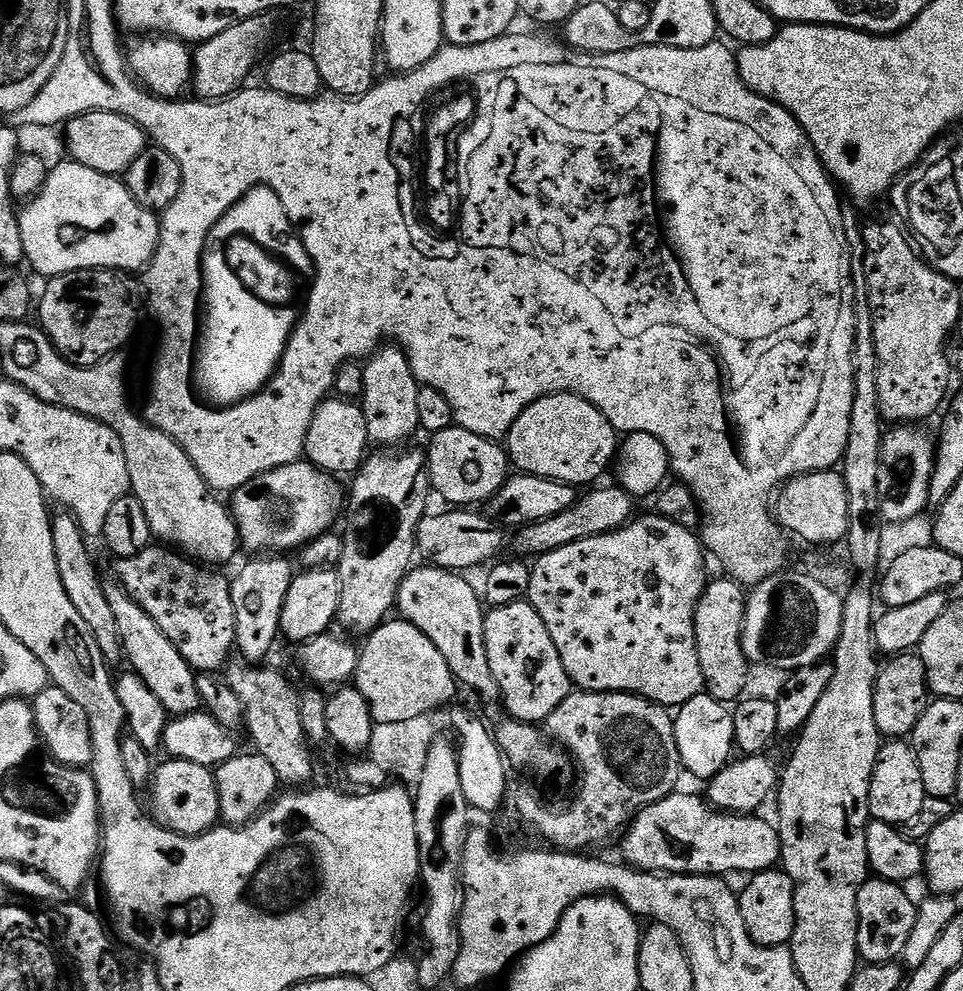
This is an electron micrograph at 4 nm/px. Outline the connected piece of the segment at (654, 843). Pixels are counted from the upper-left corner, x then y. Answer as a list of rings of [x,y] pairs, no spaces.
[[[677,790],[662,798],[656,804],[646,806],[632,819],[623,833],[623,863],[642,872],[659,872],[677,876],[718,876],[727,877],[727,872],[766,872],[781,863],[780,830],[775,823],[763,820],[760,814],[737,814],[722,812],[711,807],[707,799],[691,796]]]

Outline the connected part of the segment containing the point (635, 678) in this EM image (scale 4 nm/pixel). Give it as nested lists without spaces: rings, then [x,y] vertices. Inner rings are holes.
[[[659,514],[640,516],[628,521],[623,528],[598,534],[594,538],[582,538],[582,542],[570,542],[570,546],[562,546],[558,550],[550,550],[544,556],[535,557],[531,565],[530,586],[527,603],[538,610],[538,618],[546,622],[546,630],[550,638],[554,638],[554,646],[558,646],[558,654],[562,658],[562,666],[566,666],[566,674],[577,689],[585,692],[632,692],[636,696],[645,696],[650,702],[661,704],[663,708],[678,710],[690,698],[701,695],[705,691],[702,662],[698,662],[698,642],[694,630],[694,614],[698,610],[698,602],[710,579],[710,573],[704,569],[706,549],[697,533],[686,526],[680,526]]]

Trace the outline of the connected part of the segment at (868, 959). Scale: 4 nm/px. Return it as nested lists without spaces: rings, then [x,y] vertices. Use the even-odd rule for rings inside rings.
[[[869,878],[858,890],[858,950],[865,965],[899,961],[914,930],[917,901],[911,900],[894,880]]]

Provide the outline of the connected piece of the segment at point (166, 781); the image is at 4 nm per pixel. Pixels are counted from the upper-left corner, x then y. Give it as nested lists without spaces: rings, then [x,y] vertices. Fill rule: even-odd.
[[[179,758],[168,760],[152,773],[150,812],[163,827],[179,836],[200,836],[221,823],[218,782],[212,768]]]

